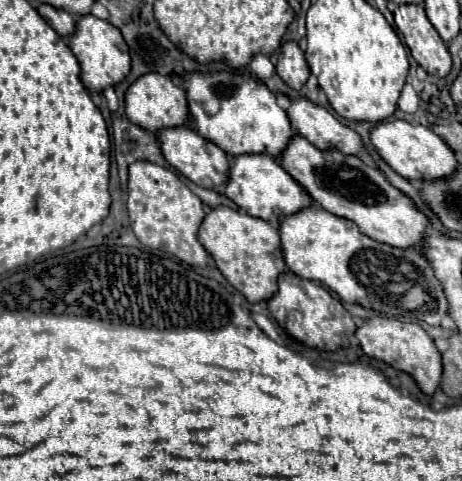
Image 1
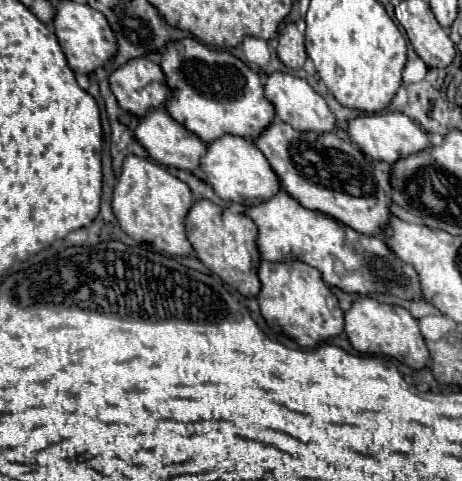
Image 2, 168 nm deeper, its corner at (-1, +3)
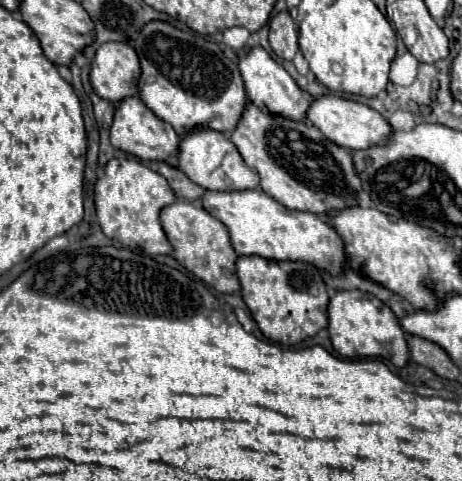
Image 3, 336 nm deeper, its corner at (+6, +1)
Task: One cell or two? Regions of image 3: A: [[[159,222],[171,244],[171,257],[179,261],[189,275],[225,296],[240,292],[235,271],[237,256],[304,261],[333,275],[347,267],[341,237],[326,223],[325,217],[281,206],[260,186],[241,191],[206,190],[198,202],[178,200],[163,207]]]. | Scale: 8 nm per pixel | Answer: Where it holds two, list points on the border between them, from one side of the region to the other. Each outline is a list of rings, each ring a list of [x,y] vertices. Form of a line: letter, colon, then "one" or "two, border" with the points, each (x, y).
A: two, border (199, 201), (226, 228), (230, 246), (237, 255)

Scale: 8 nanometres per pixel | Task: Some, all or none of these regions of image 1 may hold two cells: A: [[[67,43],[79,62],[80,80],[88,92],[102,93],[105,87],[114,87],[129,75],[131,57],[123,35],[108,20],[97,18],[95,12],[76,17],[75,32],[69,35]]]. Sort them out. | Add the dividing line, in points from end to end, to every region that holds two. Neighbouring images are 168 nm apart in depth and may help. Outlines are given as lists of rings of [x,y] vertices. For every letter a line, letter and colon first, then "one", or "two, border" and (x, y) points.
A: one

